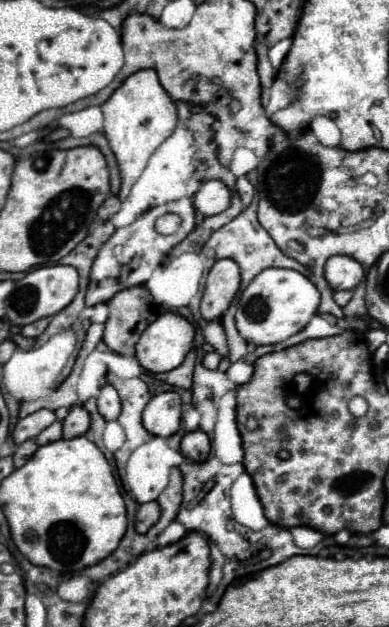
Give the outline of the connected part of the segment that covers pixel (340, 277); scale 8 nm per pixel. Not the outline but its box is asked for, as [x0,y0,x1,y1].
[324,256,364,290]

